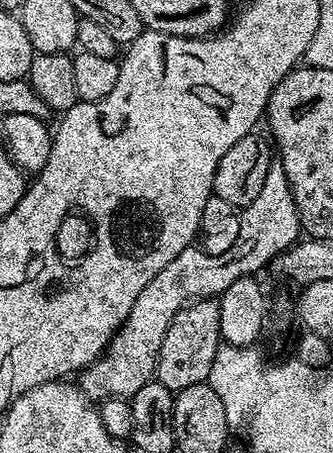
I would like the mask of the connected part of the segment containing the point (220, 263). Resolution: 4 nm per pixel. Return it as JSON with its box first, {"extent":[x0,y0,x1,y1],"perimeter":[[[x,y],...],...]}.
{"extent":[78,163,301,403],"perimeter":[[[274,163],[270,171],[266,171],[262,191],[258,191],[258,196],[249,205],[243,206],[238,220],[240,226],[234,247],[222,251],[222,255],[210,255],[203,248],[190,247],[182,251],[178,259],[166,263],[166,267],[162,267],[162,271],[158,271],[158,275],[146,283],[146,291],[138,295],[138,303],[134,303],[128,320],[112,336],[112,342],[104,355],[80,370],[78,384],[88,398],[103,403],[109,397],[133,397],[155,378],[158,351],[162,347],[162,339],[166,339],[166,327],[170,327],[178,311],[194,301],[219,298],[226,287],[234,283],[234,279],[259,274],[263,265],[264,268],[271,266],[274,258],[301,240],[298,207],[294,203],[292,188],[283,166]]]}

